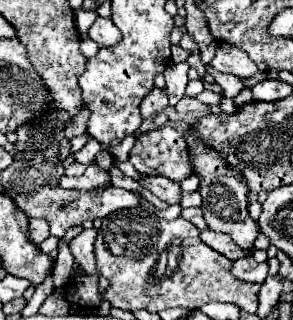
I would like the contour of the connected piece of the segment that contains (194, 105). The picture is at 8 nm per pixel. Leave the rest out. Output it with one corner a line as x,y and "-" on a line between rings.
184,96
176,106
174,106
178,112
208,112
210,107
208,105
202,104
196,98
188,98

